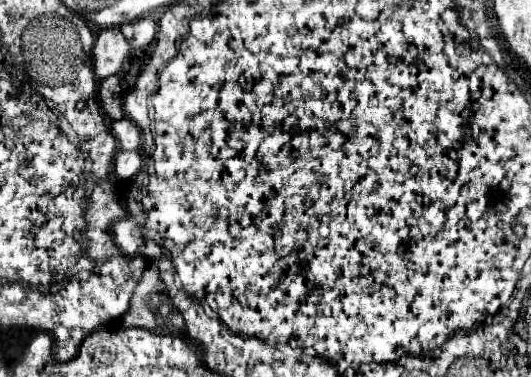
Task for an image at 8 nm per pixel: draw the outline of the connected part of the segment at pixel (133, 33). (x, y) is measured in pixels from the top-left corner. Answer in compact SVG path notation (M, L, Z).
M146 17L146 19L140 19L140 23L130 23L130 25L120 27L120 33L126 37L132 49L142 49L152 43L156 35L156 23L154 19Z

